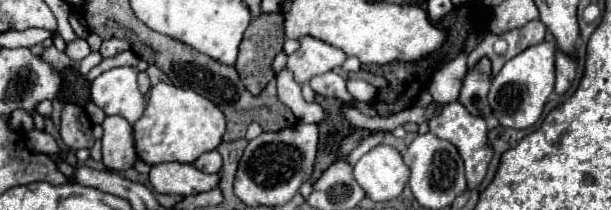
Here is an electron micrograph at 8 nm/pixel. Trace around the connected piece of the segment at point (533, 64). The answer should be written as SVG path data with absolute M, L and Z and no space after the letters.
M542 41L540 45L534 45L504 63L500 73L492 79L488 93L492 115L498 119L500 125L526 129L540 119L546 99L554 91L554 61L556 45L550 41Z

